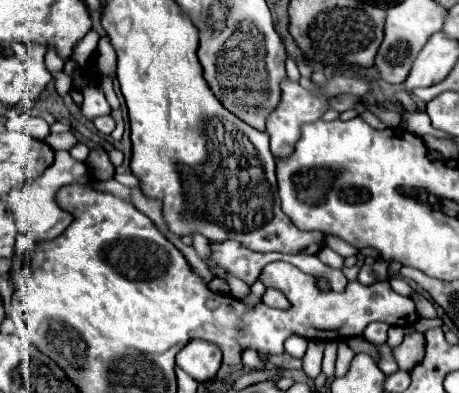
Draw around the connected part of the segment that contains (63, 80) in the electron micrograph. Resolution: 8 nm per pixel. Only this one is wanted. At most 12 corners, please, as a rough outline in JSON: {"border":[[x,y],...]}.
{"border":[[64,70],[54,72],[56,90],[60,96],[72,88],[72,78]]}

